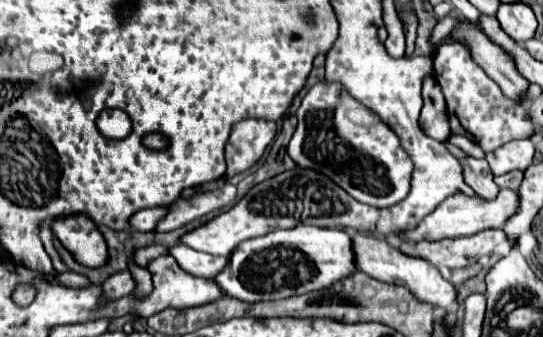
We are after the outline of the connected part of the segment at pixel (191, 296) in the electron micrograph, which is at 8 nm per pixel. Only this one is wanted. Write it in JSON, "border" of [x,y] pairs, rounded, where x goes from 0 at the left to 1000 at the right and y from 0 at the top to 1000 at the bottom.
{"border":[[[313,751],[284,769],[284,780],[273,786],[273,804],[282,837],[280,935],[306,911],[365,911],[413,881],[409,858],[394,846],[394,828],[372,828],[335,804]]]}

